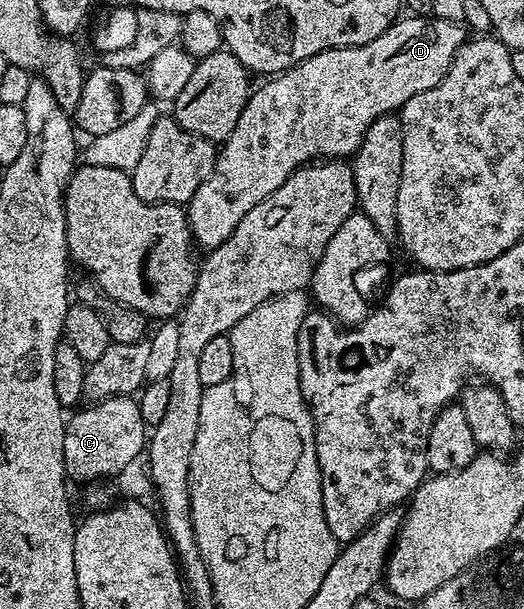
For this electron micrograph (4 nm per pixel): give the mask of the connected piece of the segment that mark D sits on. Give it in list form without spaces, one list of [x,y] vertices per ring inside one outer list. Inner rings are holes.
[[[404,16],[393,22],[382,36],[361,46],[344,46],[341,50],[323,50],[284,73],[269,77],[253,89],[248,103],[234,124],[234,132],[219,147],[210,176],[186,204],[188,226],[197,247],[210,251],[221,246],[238,228],[242,216],[270,192],[274,192],[296,170],[317,160],[344,160],[355,155],[366,136],[366,128],[383,114],[396,114],[418,92],[437,86],[446,76],[454,56],[464,47],[466,30],[459,22],[434,17]]]

